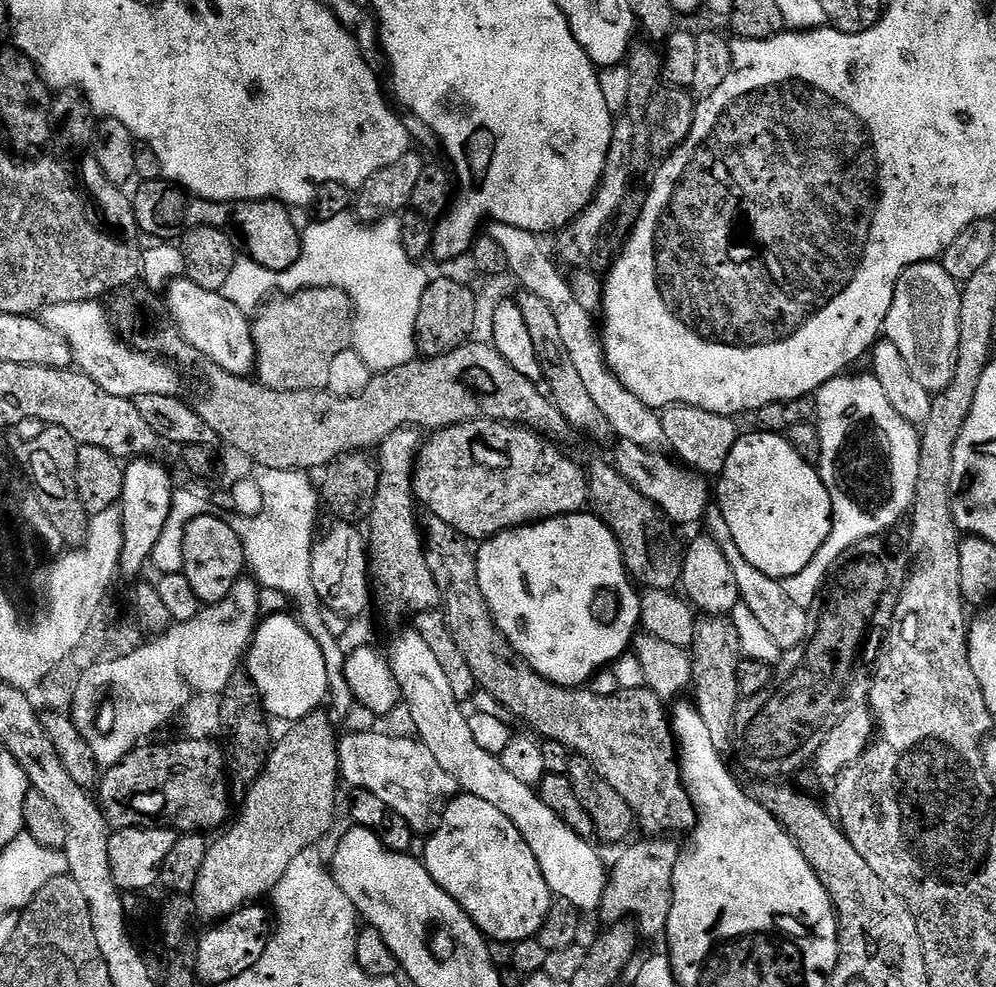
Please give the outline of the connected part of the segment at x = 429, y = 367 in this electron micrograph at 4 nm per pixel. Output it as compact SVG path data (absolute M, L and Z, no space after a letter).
M469 342L463 344L461 348L456 348L453 352L447 352L441 356L430 356L427 358L413 358L408 364L400 364L397 368L389 368L387 372L376 372L372 377L370 386L366 386L366 390L362 390L362 394L357 396L335 396L334 393L327 390L315 392L314 390L302 390L301 392L279 392L278 390L270 390L264 384L257 382L248 376L235 376L226 370L222 370L217 364L209 363L208 369L204 372L204 384L208 389L201 394L197 400L194 400L194 407L198 415L202 418L202 422L206 422L206 426L210 426L210 430L214 430L214 434L224 444L234 450L240 450L250 458L255 467L260 470L270 472L304 472L311 473L311 468L323 470L327 468L330 462L334 462L342 454L347 452L362 452L365 450L379 449L380 443L386 438L390 438L390 434L394 434L394 430L402 430L403 428L413 427L417 430L439 430L448 428L451 424L463 424L465 420L478 420L483 417L485 420L502 420L506 424L519 424L525 428L532 429L533 432L540 433L541 436L551 438L553 441L563 441L563 436L570 432L566 418L557 410L555 404L543 391L542 393L536 389L536 384L528 376L523 376L521 369L517 365L506 362L506 358L502 358L502 354L498 354L498 350L493 348L491 344L478 344Z

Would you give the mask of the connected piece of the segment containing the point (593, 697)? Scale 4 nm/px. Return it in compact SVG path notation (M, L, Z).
M431 514L425 515L425 520L423 517L422 520L422 541L423 541L423 551L424 557L426 558L426 566L430 566L430 574L434 574L434 582L438 582L438 586L442 589L442 611L445 616L448 617L448 629L450 630L450 634L454 634L454 642L458 642L458 650L462 650L462 658L466 658L466 662L470 665L470 671L474 673L474 678L476 679L476 683L478 685L479 691L485 692L486 694L490 694L494 697L498 702L502 702L502 706L506 706L506 710L513 716L517 716L520 720L525 720L526 723L529 724L530 727L533 728L531 731L535 733L537 737L545 736L548 740L553 740L556 744L561 744L564 748L569 748L569 753L575 754L577 756L581 756L582 758L586 758L589 762L594 766L594 770L598 770L598 774L605 780L606 782L610 782L610 786L614 786L614 790L618 790L618 794L622 794L622 798L626 798L626 806L630 806L630 810L632 811L635 823L637 825L640 824L642 827L645 828L647 835L652 838L664 838L667 837L669 834L676 834L672 832L684 832L683 834L691 833L692 829L696 826L696 813L697 810L694 805L692 805L692 799L690 798L690 794L688 793L688 787L684 784L684 777L680 774L680 761L678 759L678 741L672 731L672 725L670 723L670 712L669 709L666 707L665 701L662 701L658 698L658 694L654 694L651 690L648 689L647 686L642 687L640 689L630 689L628 691L618 691L613 694L612 697L598 697L597 694L590 692L589 690L581 690L580 688L563 688L562 686L558 686L557 684L552 684L548 681L547 678L544 676L539 676L534 669L532 669L529 664L524 661L522 657L520 657L516 651L514 650L514 646L510 646L510 642L506 638L506 634L502 634L502 630L497 626L496 620L492 617L492 611L490 610L490 606L486 602L486 598L482 594L482 586L478 586L478 566L476 565L476 553L477 549L474 547L473 541L463 537L460 533L454 530L454 526L448 525L447 522L442 522L442 518L438 518L437 516L433 516Z

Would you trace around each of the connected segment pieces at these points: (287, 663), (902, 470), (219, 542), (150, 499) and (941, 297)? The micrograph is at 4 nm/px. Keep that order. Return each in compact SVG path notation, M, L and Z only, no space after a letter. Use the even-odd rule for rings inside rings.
M295 615L266 616L256 625L255 636L246 653L248 677L259 690L260 701L264 704L264 711L269 717L277 716L280 720L288 720L287 722L304 720L312 712L317 711L323 705L320 703L325 703L326 697L329 695L326 661L322 658L318 643L314 642L314 638L300 625L300 621Z
M841 374L826 382L814 394L816 401L815 423L820 429L822 438L822 458L818 465L822 482L832 499L832 529L823 546L814 554L813 560L801 573L787 581L786 587L790 598L798 606L811 609L821 591L822 585L829 579L830 573L841 556L850 546L862 542L871 536L882 536L891 533L891 528L900 519L911 513L916 503L916 487L918 486L918 458L920 457L920 433L917 425L911 424L894 406L890 406L890 398L886 398L886 390L882 390L882 382L878 382L875 374L868 376L852 376Z
M212 515L199 516L188 524L183 538L183 573L195 596L205 605L215 604L227 597L246 568L242 544L231 523Z
M137 458L124 469L124 489L119 503L124 517L124 553L120 556L119 571L128 576L136 576L149 563L158 538L170 518L172 509L172 476L152 458Z
M943 263L915 264L905 268L902 278L898 278L894 302L890 302L888 317L884 319L883 335L898 346L898 354L906 358L914 379L933 394L950 386L950 378L954 378L960 333L960 290L961 285L946 274Z

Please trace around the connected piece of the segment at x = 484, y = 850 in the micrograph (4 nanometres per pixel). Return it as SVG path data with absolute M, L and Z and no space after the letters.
M457 794L444 805L440 819L427 840L422 863L430 878L434 878L434 882L438 882L438 886L442 886L446 894L450 894L450 898L476 923L486 937L493 941L496 939L515 942L530 940L537 935L554 897L538 866L538 858L534 858L534 850L530 850L514 822L510 822L510 818L502 814L502 810L490 806L490 802L482 802L482 798Z

